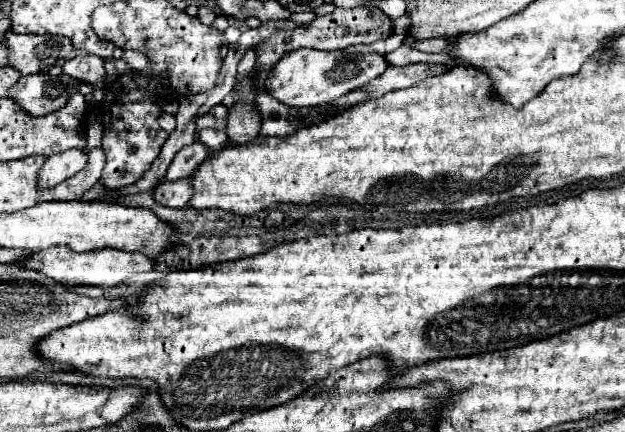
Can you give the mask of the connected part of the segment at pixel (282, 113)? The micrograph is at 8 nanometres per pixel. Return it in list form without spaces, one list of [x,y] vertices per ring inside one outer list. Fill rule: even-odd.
[[[268,92],[256,94],[256,110],[260,112],[260,134],[258,138],[266,136],[288,136],[298,132],[300,128],[310,128],[312,124],[320,124],[334,116],[338,108],[334,104],[328,106],[312,106],[308,110],[300,110],[298,106],[284,106],[276,102]]]

